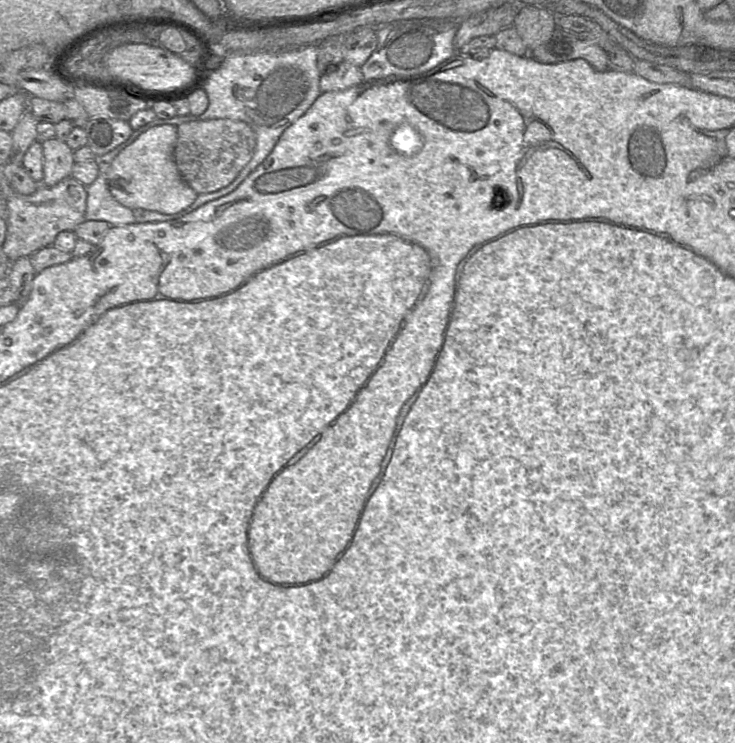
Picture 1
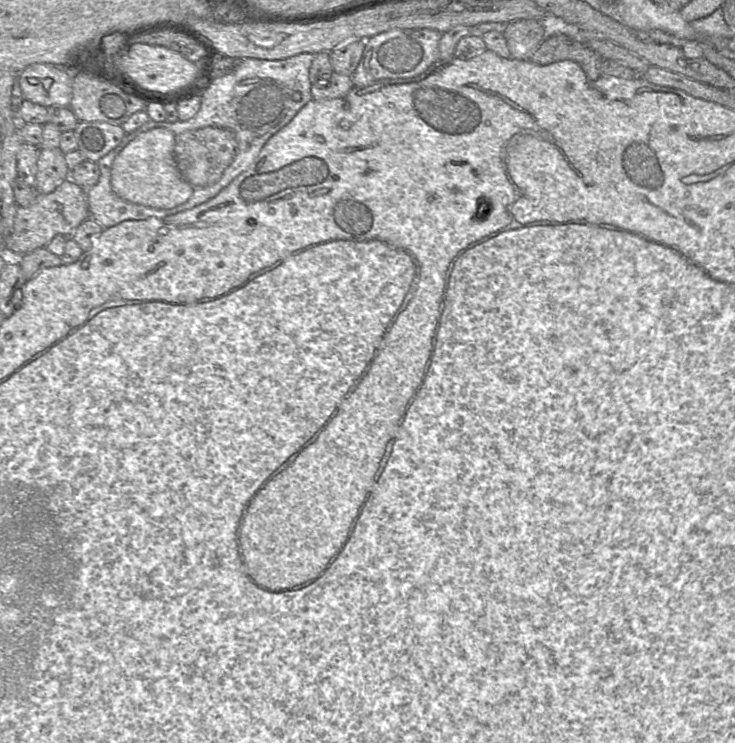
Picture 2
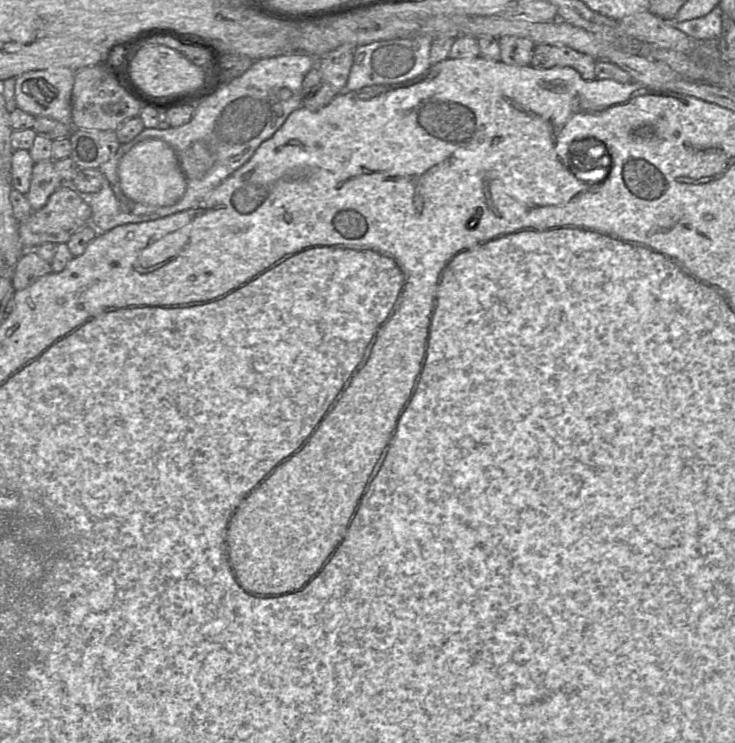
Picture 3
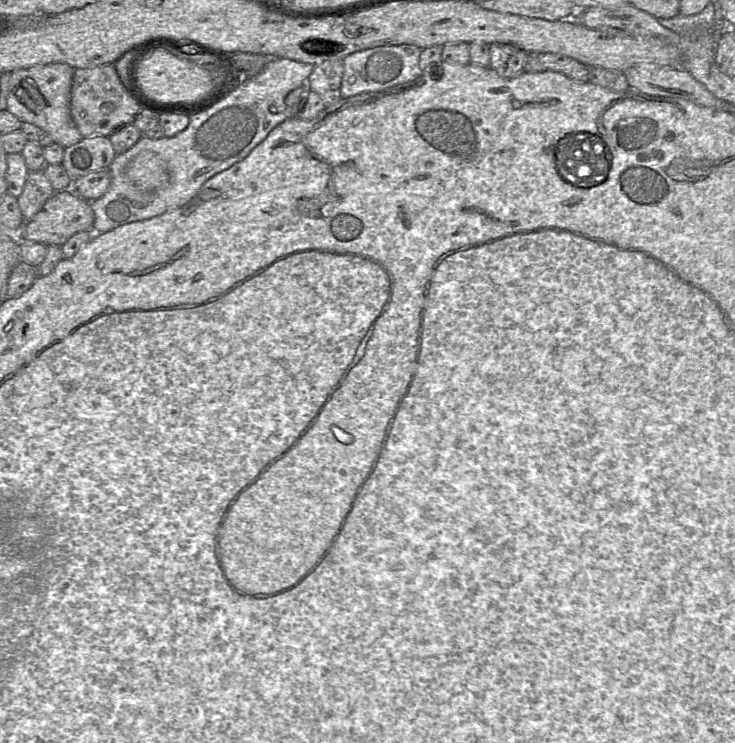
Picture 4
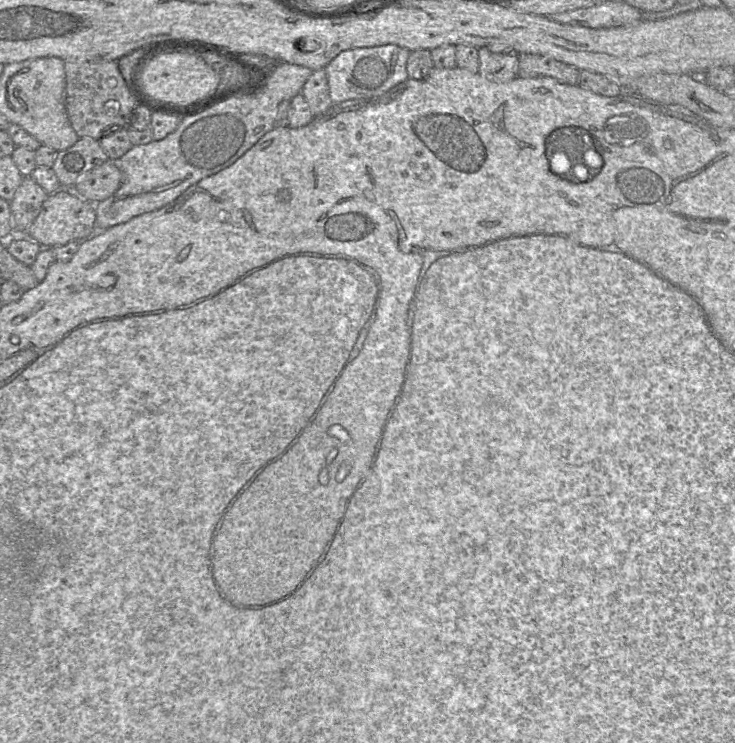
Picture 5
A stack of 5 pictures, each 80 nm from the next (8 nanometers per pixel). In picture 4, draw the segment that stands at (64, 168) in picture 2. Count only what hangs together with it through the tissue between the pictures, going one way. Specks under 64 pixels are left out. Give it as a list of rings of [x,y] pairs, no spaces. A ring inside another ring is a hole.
[[[43,169],[29,172],[23,192],[17,197],[24,220],[31,220],[54,193]]]

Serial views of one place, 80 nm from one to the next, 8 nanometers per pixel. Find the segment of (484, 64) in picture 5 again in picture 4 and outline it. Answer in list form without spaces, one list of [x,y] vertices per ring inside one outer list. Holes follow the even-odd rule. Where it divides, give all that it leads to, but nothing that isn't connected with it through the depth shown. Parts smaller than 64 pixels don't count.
[[[490,44],[490,65],[503,78],[513,78],[524,72],[528,53],[511,44]]]

